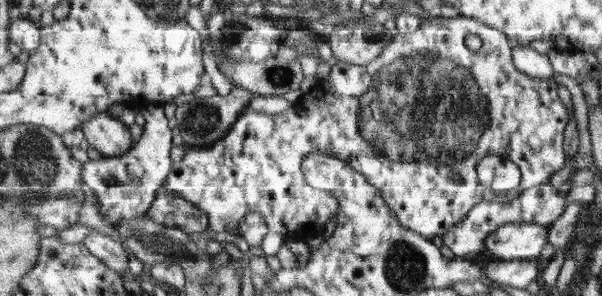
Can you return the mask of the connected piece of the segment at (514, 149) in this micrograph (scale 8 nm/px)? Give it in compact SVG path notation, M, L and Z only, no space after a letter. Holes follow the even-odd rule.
M436 16L424 21L421 26L413 33L394 33L392 44L386 48L384 54L377 58L374 62L367 65L353 65L339 61L337 65L331 68L331 72L326 80L318 81L315 86L307 94L302 95L292 106L290 110L277 115L262 114L248 107L242 116L235 122L232 130L226 136L212 144L206 150L193 150L189 147L186 149L184 157L173 163L172 170L169 173L164 188L170 191L175 197L193 202L195 206L199 206L201 210L207 212L210 218L210 228L212 233L227 231L229 228L240 228L241 220L245 215L253 212L263 214L267 219L267 225L271 231L275 231L288 239L306 241L311 236L319 236L325 232L325 224L329 220L338 222L339 206L336 205L334 196L329 190L324 189L316 183L307 182L303 174L303 161L307 155L313 153L326 153L335 158L343 159L348 162L355 170L365 175L365 179L375 186L376 190L382 195L382 198L391 206L391 210L397 214L399 222L403 228L409 228L417 234L421 234L427 240L435 240L437 236L443 239L443 236L455 228L459 222L463 222L470 214L471 209L484 201L492 201L495 198L495 192L489 188L485 188L479 179L477 172L477 164L487 156L487 154L497 154L509 158L511 162L515 162L522 172L522 182L514 188L506 192L505 198L507 202L517 198L523 191L532 187L548 184L551 176L555 172L559 172L565 162L569 159L563 148L563 140L565 140L565 128L569 124L569 114L567 114L567 106L563 104L561 96L559 96L559 84L553 79L535 79L527 74L519 71L514 64L514 50L509 44L507 34L497 30L493 26L483 24L481 20L469 18L467 16L458 16L453 18L444 18ZM469 34L477 34L482 46L478 50L471 50L467 46L467 36ZM453 172L460 175L460 182L456 184L453 180Z

